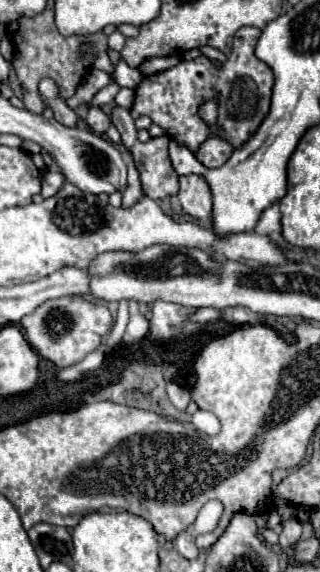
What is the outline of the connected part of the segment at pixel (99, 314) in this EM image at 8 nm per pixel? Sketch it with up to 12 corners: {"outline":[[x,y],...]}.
{"outline":[[46,300],[22,320],[58,368],[82,362],[112,328],[106,306]]}

